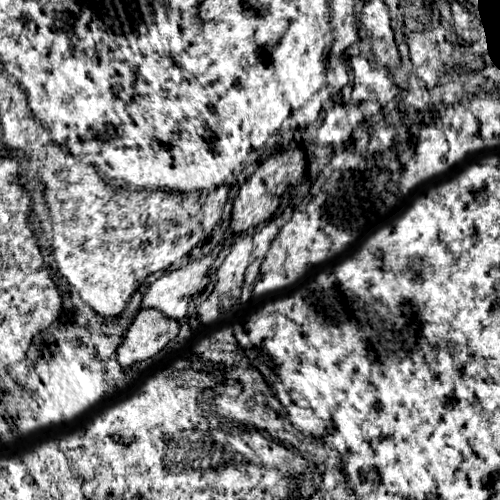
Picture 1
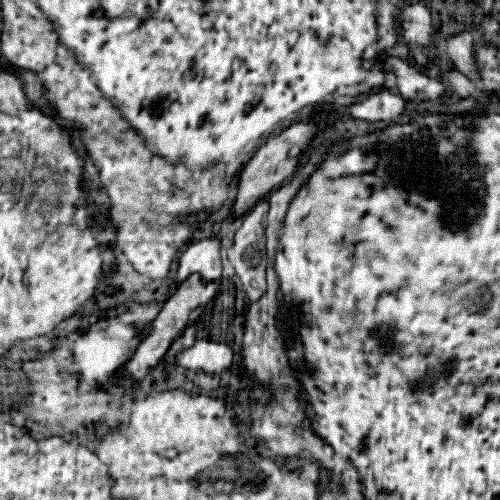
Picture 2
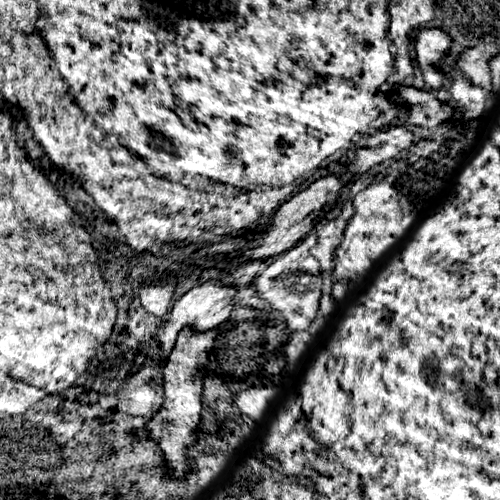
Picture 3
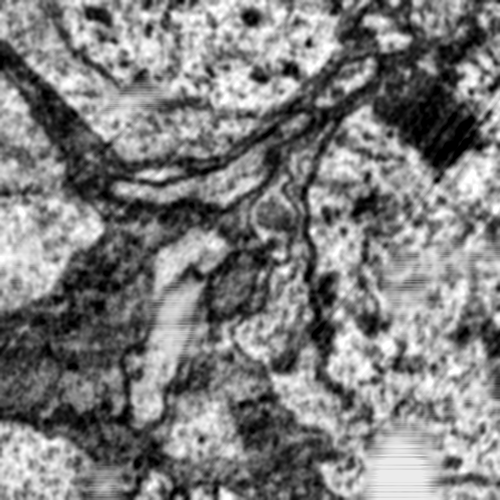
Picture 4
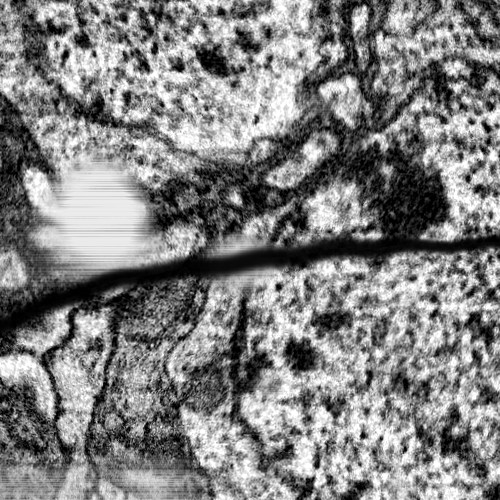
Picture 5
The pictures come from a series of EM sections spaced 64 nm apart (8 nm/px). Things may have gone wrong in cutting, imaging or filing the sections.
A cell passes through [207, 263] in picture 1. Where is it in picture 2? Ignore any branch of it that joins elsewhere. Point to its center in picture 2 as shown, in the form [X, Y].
[204, 257]

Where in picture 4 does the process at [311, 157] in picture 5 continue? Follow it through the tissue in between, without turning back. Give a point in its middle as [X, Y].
[354, 76]

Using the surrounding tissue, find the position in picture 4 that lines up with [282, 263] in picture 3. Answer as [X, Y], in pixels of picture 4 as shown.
[265, 200]

